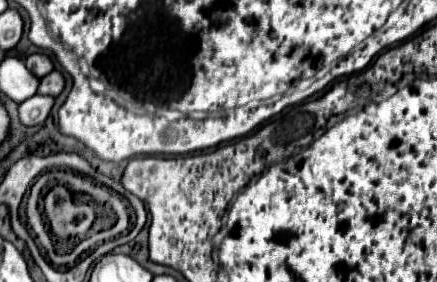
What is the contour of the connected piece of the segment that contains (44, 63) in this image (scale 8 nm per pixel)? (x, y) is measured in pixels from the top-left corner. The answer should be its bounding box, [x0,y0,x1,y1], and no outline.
[26,54,54,76]

